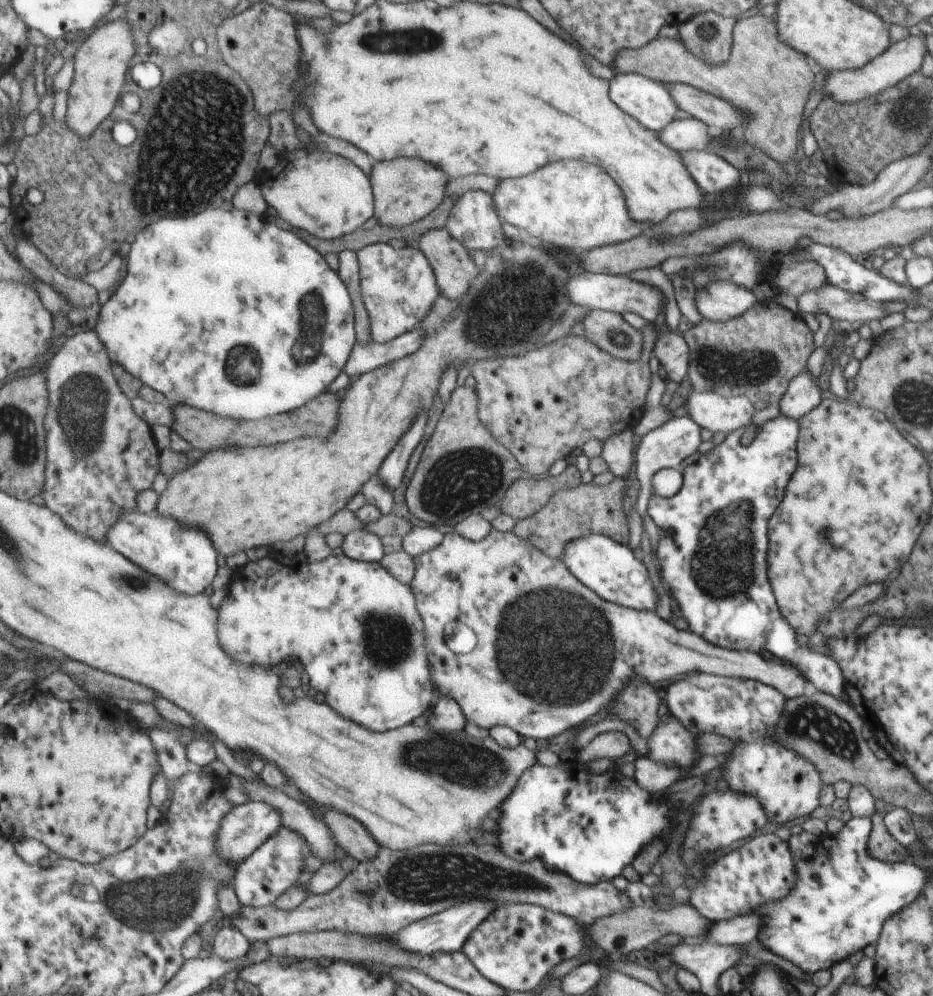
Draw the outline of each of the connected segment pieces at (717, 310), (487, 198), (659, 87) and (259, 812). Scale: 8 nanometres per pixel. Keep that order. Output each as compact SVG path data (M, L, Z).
M713 280L705 288L693 291L697 312L709 322L733 320L757 303L749 290L731 280Z
M471 189L457 198L449 211L444 228L459 244L463 245L463 248L476 254L479 251L489 252L501 243L503 235L500 222L491 195L481 190Z
M614 73L609 84L610 99L628 116L634 118L645 128L658 132L673 122L673 114L678 104L671 100L670 92L659 81L635 73Z
M247 801L242 805L233 808L221 822L221 830L217 832L217 854L225 858L231 864L242 863L245 859L254 854L259 846L263 846L271 836L275 836L284 826L281 820L281 812L267 802Z

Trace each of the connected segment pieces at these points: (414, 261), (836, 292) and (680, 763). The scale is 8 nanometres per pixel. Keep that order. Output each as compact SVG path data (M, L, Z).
M385 242L371 243L356 250L361 298L369 316L369 332L375 342L387 342L417 326L437 298L432 265L415 246L395 249Z
M823 284L814 290L807 290L796 298L797 311L801 314L821 313L831 322L868 323L869 320L881 320L887 312L881 308L879 301L853 300L851 294L831 284Z
M667 714L663 722L655 726L655 732L647 738L647 758L661 764L677 766L681 772L687 772L693 762L701 757L697 744L696 734L687 732L683 724Z

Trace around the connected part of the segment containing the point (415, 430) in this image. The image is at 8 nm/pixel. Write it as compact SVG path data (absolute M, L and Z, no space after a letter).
M423 410L423 412L419 412L415 422L407 428L406 434L399 439L397 446L390 451L385 462L378 468L377 478L381 480L381 484L387 490L393 490L403 482L403 474L405 474L409 456L411 456L411 452L413 452L413 448L417 446L419 440L423 438L423 428L427 424L425 420L427 420L427 414Z

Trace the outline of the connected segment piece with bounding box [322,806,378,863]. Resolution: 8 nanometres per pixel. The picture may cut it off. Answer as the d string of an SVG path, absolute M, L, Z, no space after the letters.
M322 806L322 809L323 818L331 828L333 838L336 838L337 844L340 844L345 852L351 854L353 860L360 863L363 860L373 860L377 856L378 844L355 818L327 806Z

